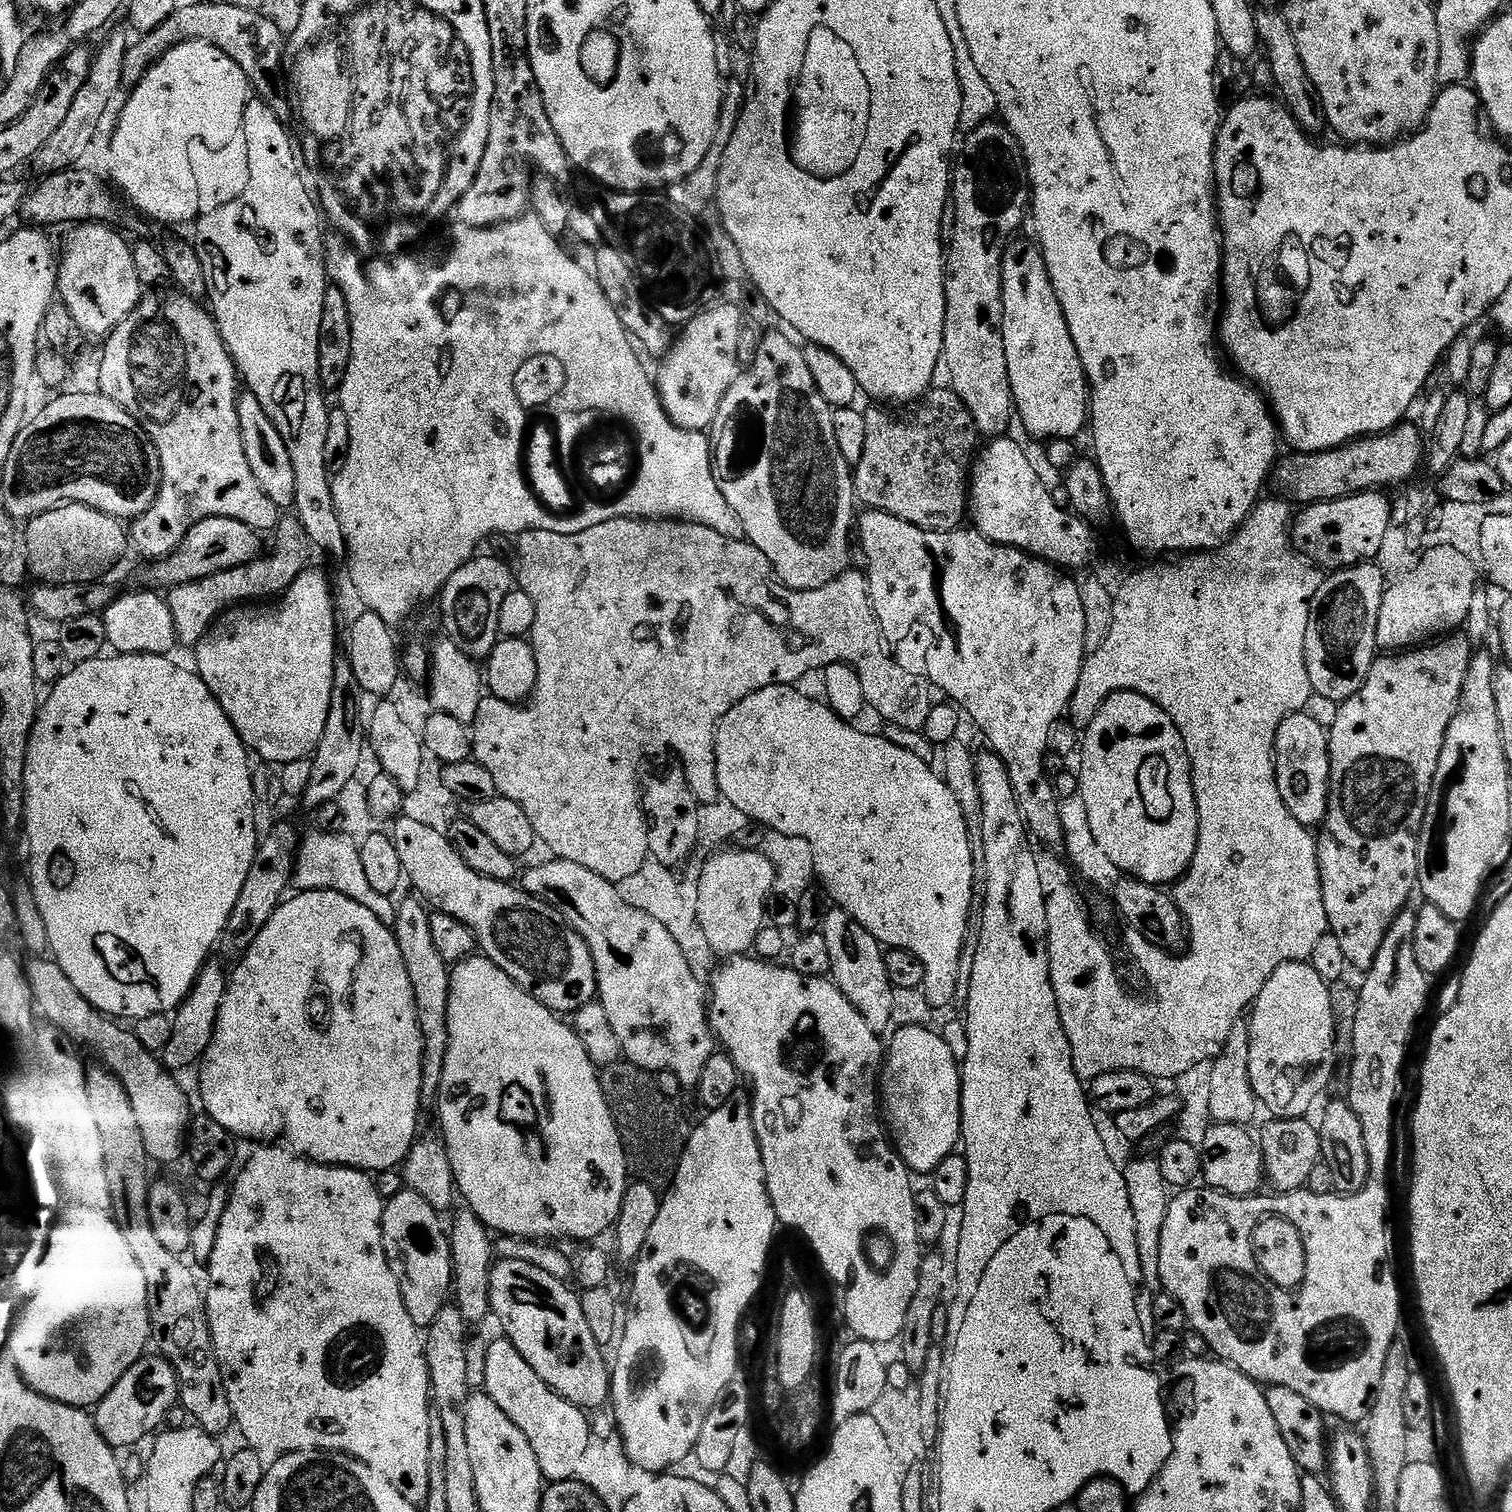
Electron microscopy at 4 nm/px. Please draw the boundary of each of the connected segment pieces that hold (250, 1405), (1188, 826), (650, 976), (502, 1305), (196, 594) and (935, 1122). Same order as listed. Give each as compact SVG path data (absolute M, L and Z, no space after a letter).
M284 1152L251 1154L249 1161L236 1184L231 1185L231 1196L218 1230L217 1242L206 1263L206 1299L212 1341L216 1347L216 1356L220 1359L235 1427L240 1427L240 1432L244 1435L243 1443L261 1454L319 1450L329 1454L354 1456L391 1480L412 1504L423 1505L432 1488L430 1446L434 1433L434 1397L432 1379L428 1373L428 1346L422 1329L414 1322L414 1318L410 1318L410 1310L406 1310L402 1280L390 1259L388 1245L384 1242L386 1200L380 1194L377 1181L368 1172L357 1168L331 1169L292 1160L291 1156L284 1156Z
M1116 692L1100 707L1091 724L1087 725L1086 732L1088 732L1088 744L1086 740L1086 759L1082 764L1082 769L1084 768L1082 786L1086 790L1086 798L1083 800L1083 804L1092 804L1092 824L1096 824L1097 833L1104 839L1108 852L1112 853L1112 861L1121 873L1147 884L1175 885L1191 866L1192 859L1196 856L1196 847L1200 841L1200 810L1196 805L1196 786L1192 782L1192 762L1188 759L1188 750L1184 746L1184 739L1180 737L1180 727L1173 722L1171 714L1166 709L1161 708L1150 698L1137 692Z
M551 858L545 864L536 864L529 874L528 880L532 884L541 884L544 887L542 892L543 899L547 900L554 908L560 909L560 913L564 915L564 919L584 937L584 941L588 943L588 948L592 951L592 957L596 963L596 986L598 989L599 1003L611 1014L611 1022L615 1026L615 1033L620 1038L622 1052L631 1063L637 1064L640 1068L645 1069L653 1074L661 1074L660 1072L673 1072L678 1079L684 1084L699 1085L702 1074L706 1070L706 1062L710 1062L712 1056L717 1055L718 1040L714 1035L712 1021L710 1019L710 992L702 981L696 977L696 972L692 969L692 964L688 961L689 953L683 944L676 941L676 936L670 934L670 930L666 926L662 926L662 922L658 922L658 918L654 918L649 912L644 912L637 908L635 904L628 901L627 896L613 881L602 878L598 874L594 874L594 870L590 870L586 866L582 866L578 862L563 860L561 858Z
M500 1258L495 1261L492 1268L491 1311L500 1315L500 1320L504 1323L503 1335L524 1355L541 1385L549 1384L562 1399L569 1400L567 1402L569 1405L581 1410L600 1410L608 1404L608 1395L611 1392L613 1395L614 1392L612 1376L608 1373L607 1362L604 1361L606 1352L594 1338L590 1322L586 1322L580 1296L572 1293L568 1287L565 1281L530 1262Z
M245 569L218 572L205 580L196 581L195 584L184 584L171 589L167 601L172 607L176 634L181 645L195 646L199 644L200 639L208 633L208 629L212 627L217 617L227 611L228 608L251 601L248 600L250 598L276 594L272 586L268 586L270 582L277 583L276 580L266 580L266 576L261 572L254 572L254 574L248 574L247 572Z
M905 1024L898 1028L892 1044L890 1040L887 1045L886 1059L880 1077L882 1112L886 1117L886 1128L894 1141L894 1147L904 1157L905 1164L913 1173L931 1174L947 1156L957 1151L962 1140L962 1064L939 1031L931 1032L931 1027L922 1024Z

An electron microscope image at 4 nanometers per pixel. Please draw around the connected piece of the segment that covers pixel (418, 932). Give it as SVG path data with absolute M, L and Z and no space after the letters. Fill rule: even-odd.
M419 899L408 900L399 905L394 916L394 931L408 963L412 985L416 990L416 1005L420 1008L420 1024L424 1027L424 1087L429 1093L440 1090L440 1079L444 1073L444 1059L448 1053L448 1005L452 995L452 977L449 961L444 959L435 945L432 933L432 917L429 910L419 904ZM449 967L449 968L448 968Z

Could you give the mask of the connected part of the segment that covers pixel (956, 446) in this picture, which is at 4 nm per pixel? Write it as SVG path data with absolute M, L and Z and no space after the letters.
M933 391L909 420L899 420L888 412L867 413L868 433L864 453L854 468L859 503L868 504L864 506L877 512L897 516L899 520L913 524L915 528L927 528L929 532L951 532L963 525L960 523L964 520L964 507L967 509L970 504L970 473L977 455L978 429L972 411L964 405L955 391L947 391Z

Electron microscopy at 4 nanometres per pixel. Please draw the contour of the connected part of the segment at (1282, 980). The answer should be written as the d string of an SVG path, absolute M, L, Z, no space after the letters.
M1311 963L1279 964L1274 974L1262 986L1256 1003L1251 1005L1252 1041L1248 1044L1246 1075L1256 1092L1256 1099L1281 1120L1299 1120L1309 1115L1312 1103L1329 1091L1329 1084L1337 1071L1332 1043L1336 1040L1336 1012L1332 1009L1330 984L1323 980Z

